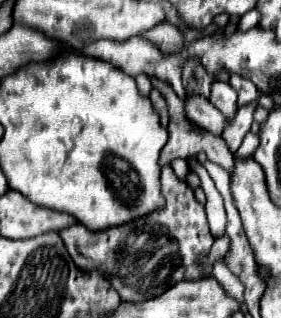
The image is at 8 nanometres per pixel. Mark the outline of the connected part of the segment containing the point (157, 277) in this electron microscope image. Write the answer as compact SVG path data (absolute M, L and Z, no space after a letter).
M172 166L162 168L160 188L164 208L142 216L142 220L130 220L130 224L106 228L106 232L90 232L84 224L74 224L60 232L78 268L98 268L106 272L106 278L122 302L152 300L182 280L202 280L206 276L200 258L210 254L214 238L206 224L204 206L198 204L192 188L174 174Z

